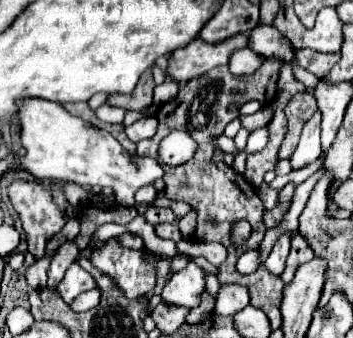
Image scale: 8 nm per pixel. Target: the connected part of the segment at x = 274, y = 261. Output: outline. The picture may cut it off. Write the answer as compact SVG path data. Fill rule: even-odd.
M285 232L285 234L275 242L271 254L267 256L267 260L265 260L265 264L263 264L273 276L281 276L283 270L285 270L285 260L287 260L289 248L291 248L291 236L293 236L293 232Z

